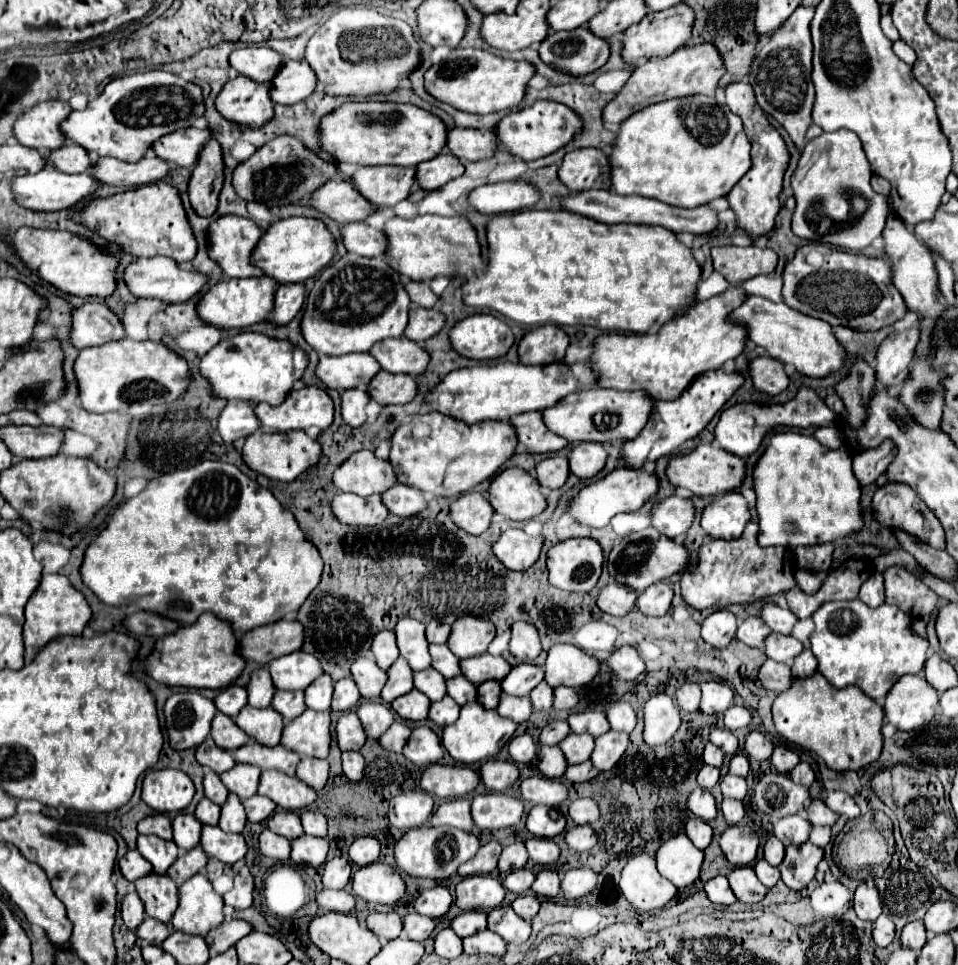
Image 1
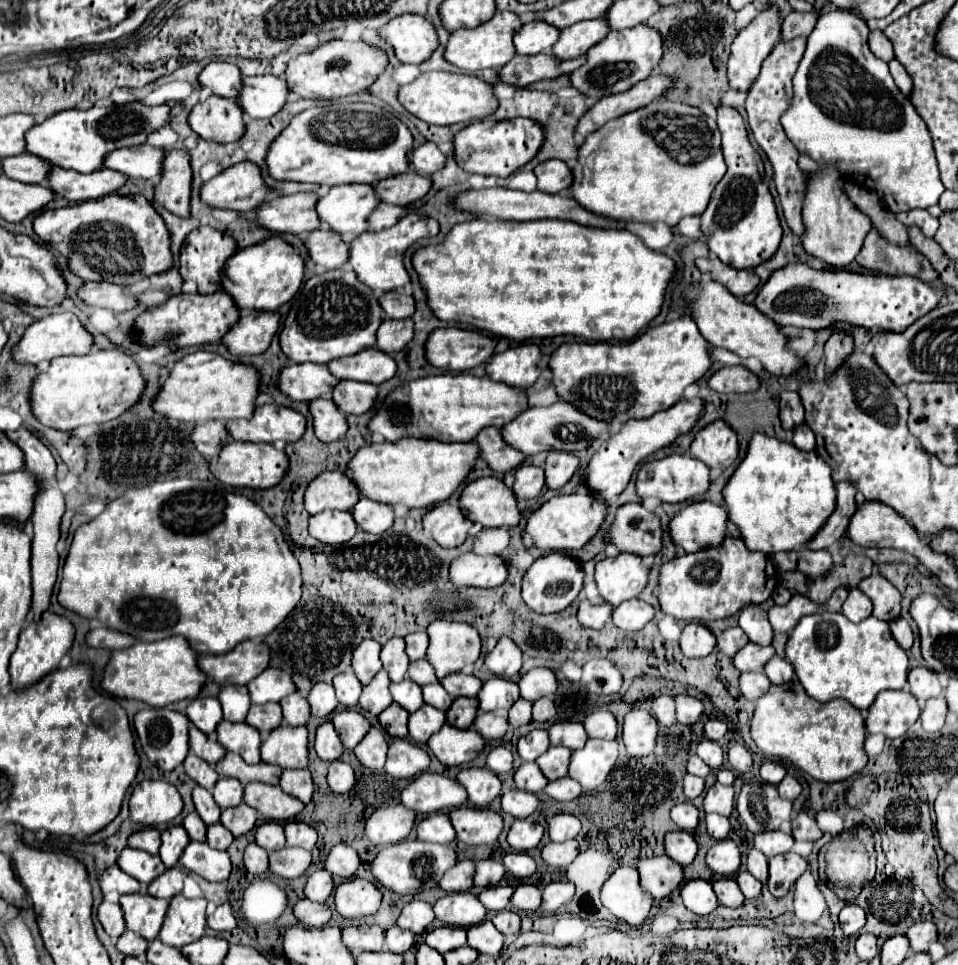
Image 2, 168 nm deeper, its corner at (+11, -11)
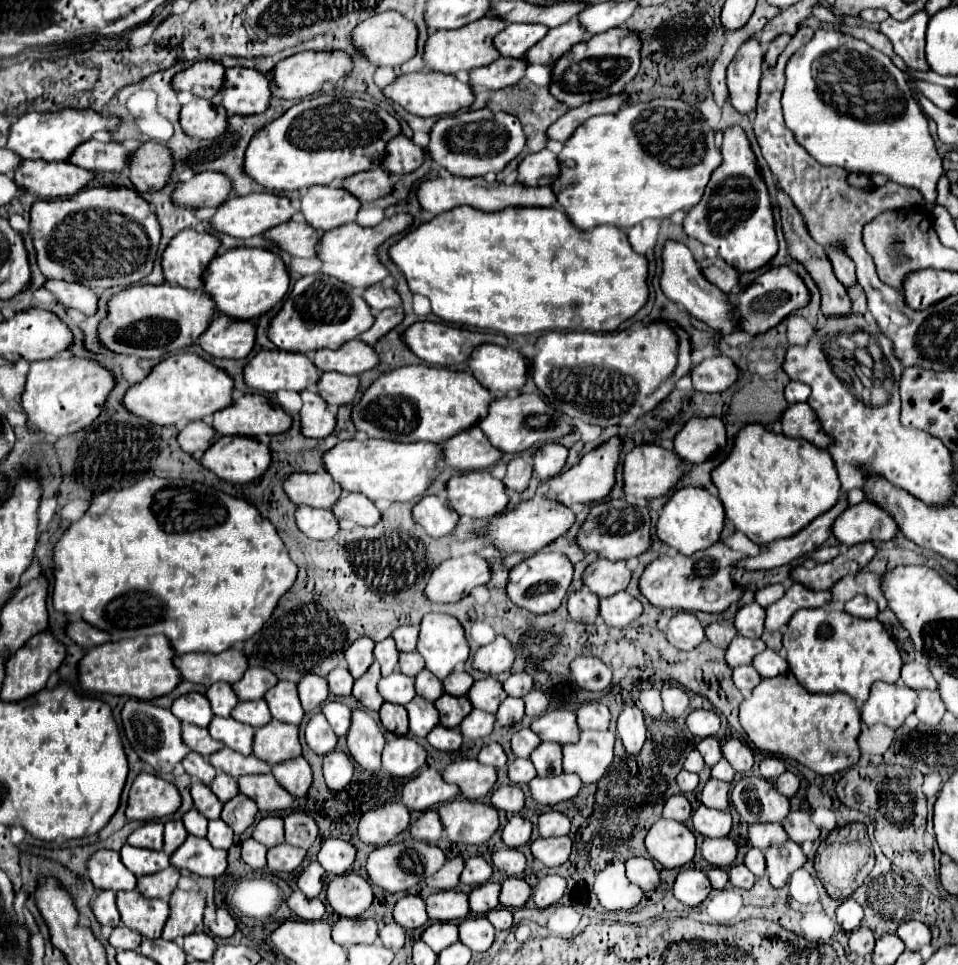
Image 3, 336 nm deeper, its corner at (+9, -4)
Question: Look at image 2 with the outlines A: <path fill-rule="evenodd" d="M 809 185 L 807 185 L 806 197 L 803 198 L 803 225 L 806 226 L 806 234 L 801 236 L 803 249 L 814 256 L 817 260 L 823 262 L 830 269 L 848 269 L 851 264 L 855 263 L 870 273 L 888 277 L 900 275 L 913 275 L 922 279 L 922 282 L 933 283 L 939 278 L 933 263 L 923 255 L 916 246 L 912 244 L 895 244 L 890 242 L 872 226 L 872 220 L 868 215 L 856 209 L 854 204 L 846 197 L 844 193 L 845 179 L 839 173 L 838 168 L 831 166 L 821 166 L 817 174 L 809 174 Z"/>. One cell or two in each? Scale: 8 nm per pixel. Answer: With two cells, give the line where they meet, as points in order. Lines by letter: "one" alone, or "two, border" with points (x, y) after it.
A: two, border (872, 226), (865, 235), (861, 247), (854, 257), (854, 262)

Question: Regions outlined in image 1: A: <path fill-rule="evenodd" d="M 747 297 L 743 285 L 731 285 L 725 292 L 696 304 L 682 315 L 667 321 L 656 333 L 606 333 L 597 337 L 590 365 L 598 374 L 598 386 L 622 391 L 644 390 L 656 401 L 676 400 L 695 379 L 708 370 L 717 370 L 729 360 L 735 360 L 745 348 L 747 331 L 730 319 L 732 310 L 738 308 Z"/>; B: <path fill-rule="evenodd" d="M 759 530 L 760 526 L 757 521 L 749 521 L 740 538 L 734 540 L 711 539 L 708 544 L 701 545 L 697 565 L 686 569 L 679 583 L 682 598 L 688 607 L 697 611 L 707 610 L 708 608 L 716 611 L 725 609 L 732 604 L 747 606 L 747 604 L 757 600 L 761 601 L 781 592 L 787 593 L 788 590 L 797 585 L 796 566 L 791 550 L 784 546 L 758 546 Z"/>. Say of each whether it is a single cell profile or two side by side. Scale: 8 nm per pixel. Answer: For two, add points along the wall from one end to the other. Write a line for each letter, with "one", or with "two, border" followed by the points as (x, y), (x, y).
A: one
B: one

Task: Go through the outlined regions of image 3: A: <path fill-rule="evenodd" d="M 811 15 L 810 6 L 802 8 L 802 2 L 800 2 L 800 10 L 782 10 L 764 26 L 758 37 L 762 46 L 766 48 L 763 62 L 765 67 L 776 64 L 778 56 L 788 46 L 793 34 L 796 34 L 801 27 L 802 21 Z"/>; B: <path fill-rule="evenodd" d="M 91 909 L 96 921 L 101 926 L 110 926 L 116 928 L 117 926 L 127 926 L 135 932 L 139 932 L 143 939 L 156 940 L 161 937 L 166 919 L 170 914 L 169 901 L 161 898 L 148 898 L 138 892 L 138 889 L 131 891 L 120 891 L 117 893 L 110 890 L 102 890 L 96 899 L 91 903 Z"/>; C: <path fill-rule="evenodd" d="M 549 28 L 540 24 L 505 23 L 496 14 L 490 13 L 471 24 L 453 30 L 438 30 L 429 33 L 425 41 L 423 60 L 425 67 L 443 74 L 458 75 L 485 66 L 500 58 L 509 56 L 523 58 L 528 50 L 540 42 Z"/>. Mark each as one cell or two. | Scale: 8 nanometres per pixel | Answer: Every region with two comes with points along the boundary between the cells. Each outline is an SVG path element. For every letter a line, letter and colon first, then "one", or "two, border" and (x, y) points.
A: two, border (792, 35), (785, 32), (780, 33), (766, 47)
B: two, border (117, 893), (115, 904), (122, 923)
C: two, border (507, 23), (493, 38), (493, 45), (500, 55)

